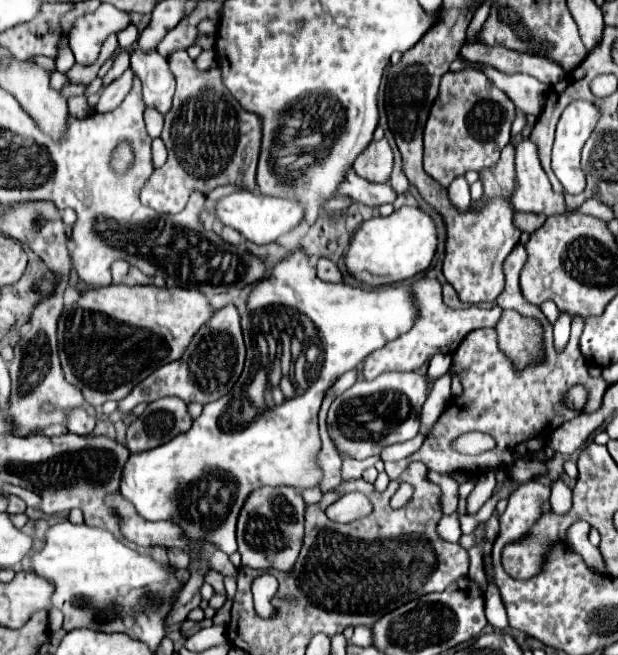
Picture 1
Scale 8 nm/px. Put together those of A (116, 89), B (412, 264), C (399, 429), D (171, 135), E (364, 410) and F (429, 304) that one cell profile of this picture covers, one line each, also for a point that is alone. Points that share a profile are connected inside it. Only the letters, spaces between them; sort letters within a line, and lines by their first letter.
A
B
C E
D
F

